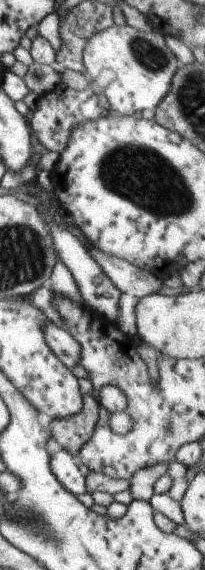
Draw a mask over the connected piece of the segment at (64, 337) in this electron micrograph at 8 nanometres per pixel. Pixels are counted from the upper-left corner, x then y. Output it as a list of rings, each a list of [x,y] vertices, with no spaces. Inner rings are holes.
[[[48,322],[44,338],[53,354],[71,371],[80,364],[80,344],[64,329]]]

